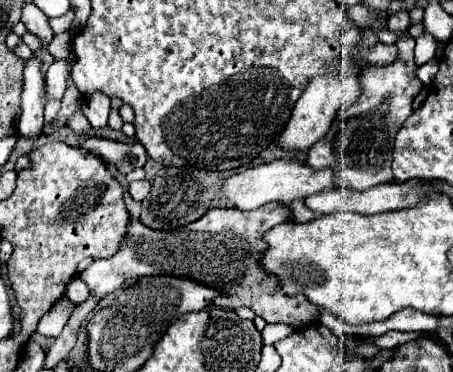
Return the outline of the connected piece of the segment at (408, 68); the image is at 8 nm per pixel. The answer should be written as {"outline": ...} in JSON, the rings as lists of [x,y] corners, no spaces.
{"outline":[[[403,38],[395,46],[399,50],[399,60],[387,68],[369,68],[365,74],[361,74],[361,96],[357,102],[339,110],[329,132],[307,154],[305,162],[311,168],[335,168],[335,184],[345,188],[367,190],[371,186],[393,182],[391,150],[395,134],[411,116],[413,98],[423,88],[413,60],[415,40]]]}

